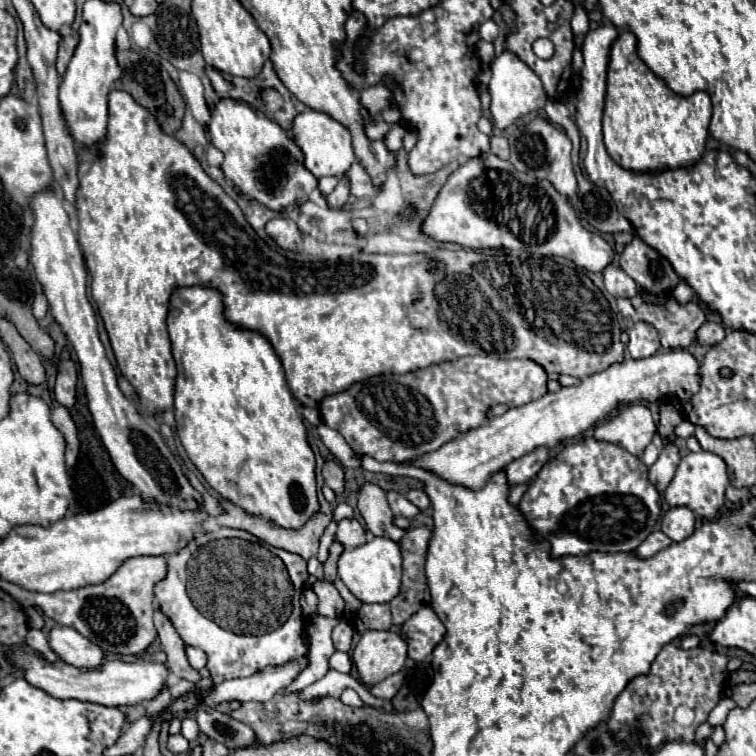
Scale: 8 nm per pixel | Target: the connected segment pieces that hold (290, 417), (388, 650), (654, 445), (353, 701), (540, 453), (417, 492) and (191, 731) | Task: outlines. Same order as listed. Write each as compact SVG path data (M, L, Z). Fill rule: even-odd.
M206 287L176 289L172 293L168 331L178 365L174 395L176 433L190 461L226 501L278 527L302 529L320 511L316 457L306 441L306 427L294 405L296 401L286 387L282 363L268 339L228 323L222 315L222 295Z
M366 631L352 651L352 661L354 661L354 669L360 675L360 679L364 681L364 685L372 687L372 685L380 683L382 679L386 679L388 675L398 673L408 659L406 653L408 653L408 643L402 639L400 633L394 633L394 631Z
M656 433L656 437L652 439L652 443L644 449L644 455L642 455L642 461L644 461L644 465L652 465L656 459L658 459L658 455L660 455L663 449L663 441L660 439L660 435Z
M344 689L344 693L340 695L340 701L342 701L344 705L350 705L350 707L362 707L362 705L364 705L362 699L358 697L358 693L356 693L354 689Z
M536 447L532 453L526 453L520 459L512 461L506 467L506 477L508 477L510 485L524 483L530 477L534 477L540 471L540 467L548 461L548 453L550 453L548 447Z
M410 489L410 491L406 493L406 497L408 497L418 509L428 509L428 507L430 507L430 499L428 499L428 495L426 495L422 489Z
M186 717L186 719L182 719L182 735L184 735L188 741L194 741L194 739L200 735L194 717Z

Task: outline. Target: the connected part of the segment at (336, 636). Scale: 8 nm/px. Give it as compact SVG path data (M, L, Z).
M340 621L334 631L332 631L332 641L334 641L334 649L336 651L350 651L352 649L352 641L354 641L354 629L346 623Z

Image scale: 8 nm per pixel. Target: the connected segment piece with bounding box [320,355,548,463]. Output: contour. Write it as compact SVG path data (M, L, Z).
M460 357L454 361L444 361L418 369L404 375L378 375L360 383L354 383L350 389L330 395L320 403L322 421L338 431L346 443L360 455L370 455L376 461L394 461L410 463L424 457L430 451L436 451L444 443L468 433L474 427L480 427L490 405L502 403L508 407L520 407L542 397L546 389L548 375L544 367L530 359L494 359L494 357Z

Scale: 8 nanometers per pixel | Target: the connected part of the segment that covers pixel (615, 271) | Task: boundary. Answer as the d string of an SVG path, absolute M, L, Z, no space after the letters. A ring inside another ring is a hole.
M608 265L604 269L604 285L610 295L614 297L636 297L638 285L632 277L628 277L620 267Z

